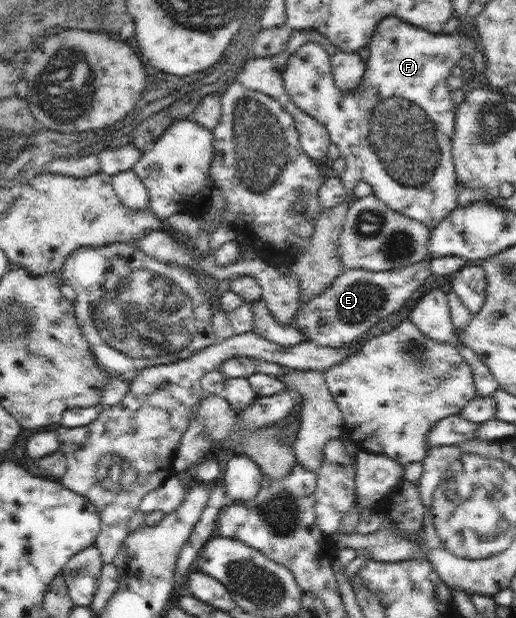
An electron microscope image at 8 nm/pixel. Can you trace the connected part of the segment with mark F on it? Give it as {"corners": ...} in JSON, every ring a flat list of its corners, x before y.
{"corners":[[387,16,379,22,373,33,371,42,368,44,370,57,366,60,366,71,364,72,362,81,357,88,348,90,347,92,341,92,340,88,337,88,336,82,332,77,332,66,330,65,329,53,323,46,317,43,307,42,299,46,298,49,295,49,295,52,285,63,285,70,282,74,284,88,288,92,288,98,303,110,303,112,306,112,309,116,315,117,315,120,318,120,328,131,331,142,337,145,337,148,341,152,341,157,345,159,347,163,345,172,339,175,347,193,349,193,349,190,355,188,359,180,365,180,365,182,371,185,373,195,385,203,385,205,389,206,389,209,395,210,395,212,403,214,413,220,422,222,430,229,434,229,445,217,449,217,455,208,458,208,460,186,454,170,452,154,452,138,455,130,454,120,456,108,453,102,448,101,445,97,445,84,451,69,456,64,459,64,459,60,466,54,470,55,471,58,471,54,478,48,477,38,473,32,472,35,470,33,463,34,460,31,450,35,433,34,428,30,409,24,397,16]]}

